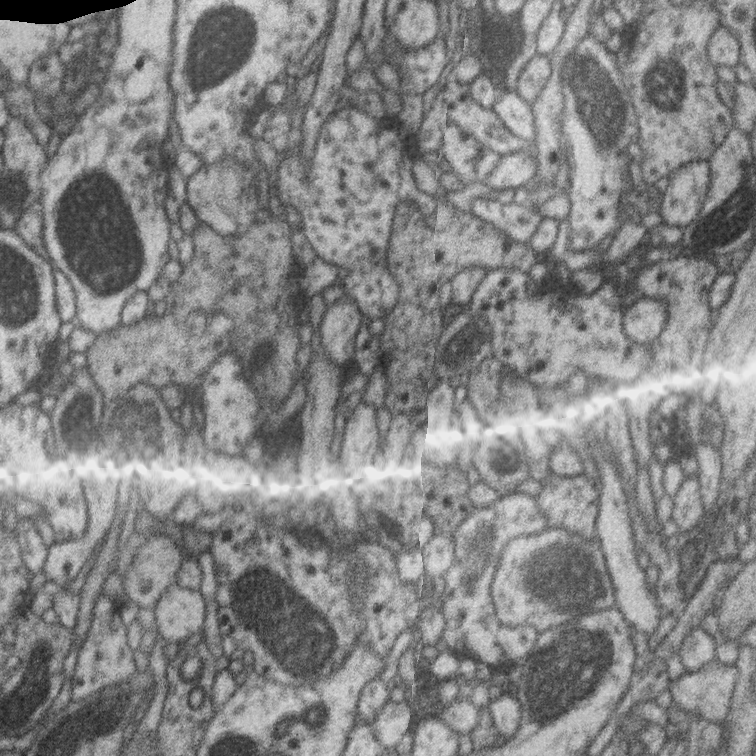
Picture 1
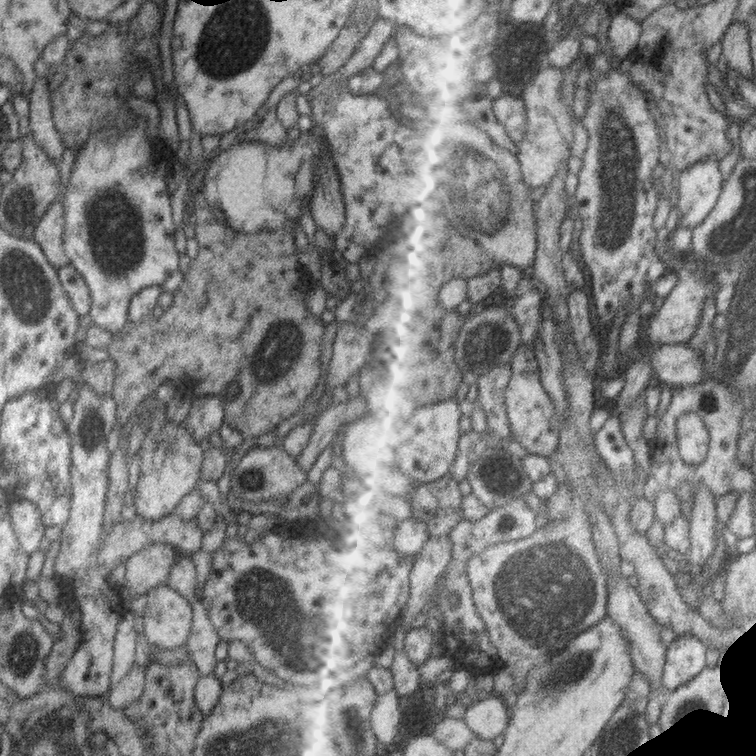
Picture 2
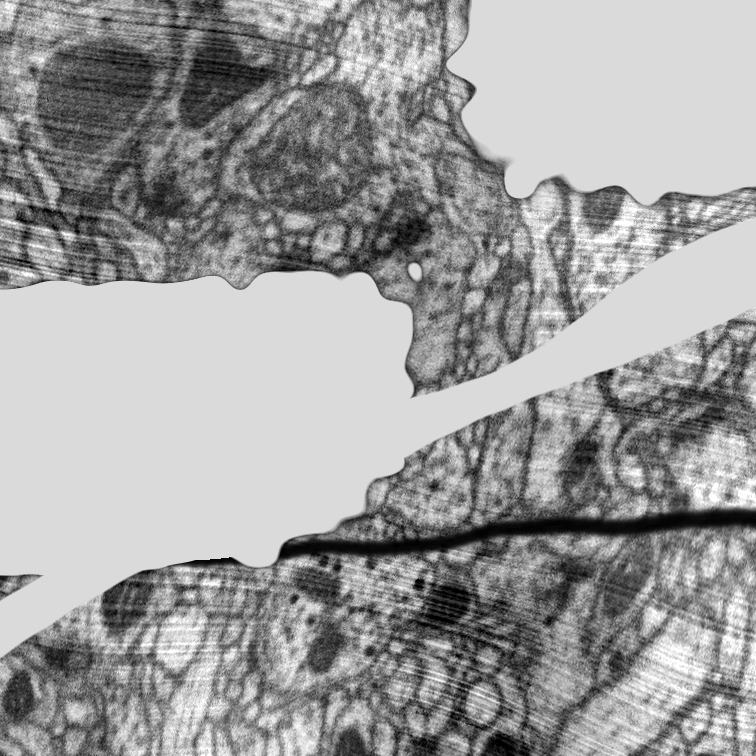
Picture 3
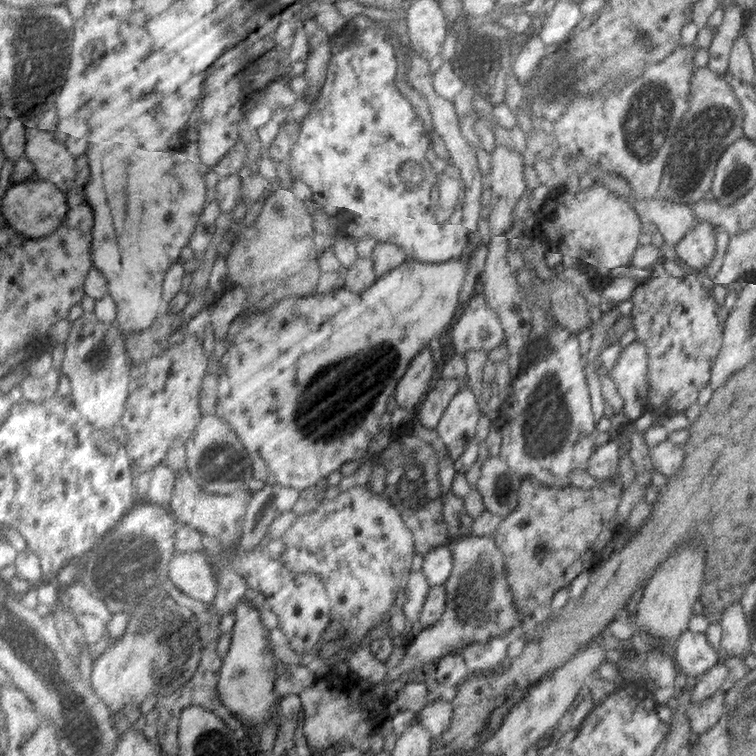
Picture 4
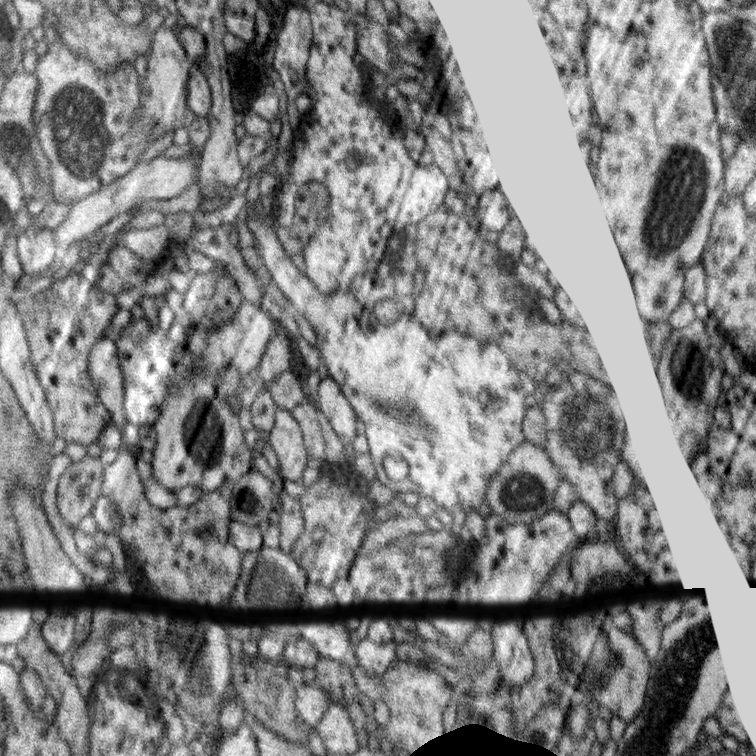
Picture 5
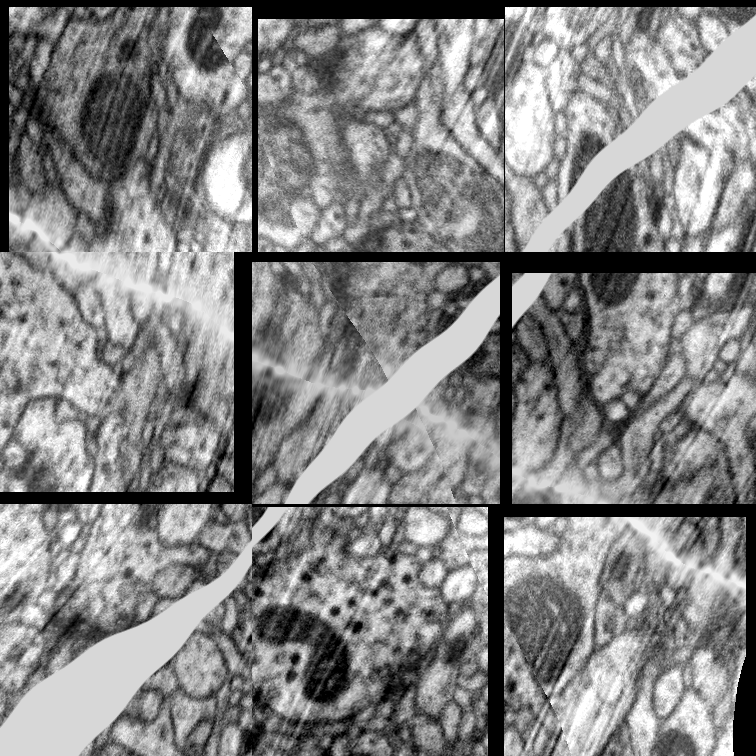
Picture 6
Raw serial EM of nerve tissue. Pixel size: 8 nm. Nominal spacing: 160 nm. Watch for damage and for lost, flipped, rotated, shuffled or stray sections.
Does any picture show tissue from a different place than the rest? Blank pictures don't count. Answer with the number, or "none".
none

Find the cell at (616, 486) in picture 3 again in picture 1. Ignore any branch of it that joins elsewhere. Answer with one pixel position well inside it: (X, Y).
(473, 163)

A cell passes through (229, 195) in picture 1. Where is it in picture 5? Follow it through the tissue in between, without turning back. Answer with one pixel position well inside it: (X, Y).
(491, 213)

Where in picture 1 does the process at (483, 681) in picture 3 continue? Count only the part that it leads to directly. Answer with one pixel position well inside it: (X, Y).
(506, 712)

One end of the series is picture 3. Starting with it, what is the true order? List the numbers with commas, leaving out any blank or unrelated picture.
3, 6, 2, 1, 5, 4

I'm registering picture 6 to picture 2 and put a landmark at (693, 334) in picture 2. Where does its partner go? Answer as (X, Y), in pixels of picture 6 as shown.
(703, 378)

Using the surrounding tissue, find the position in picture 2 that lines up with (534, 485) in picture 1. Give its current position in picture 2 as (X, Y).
(520, 494)

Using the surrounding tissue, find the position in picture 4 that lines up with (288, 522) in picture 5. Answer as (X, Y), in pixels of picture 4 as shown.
(459, 500)

